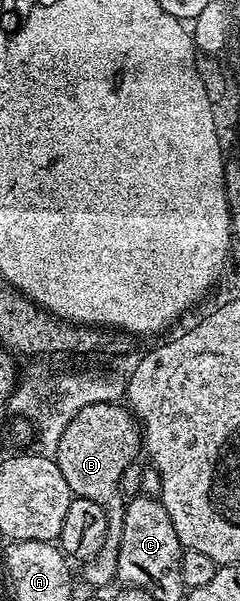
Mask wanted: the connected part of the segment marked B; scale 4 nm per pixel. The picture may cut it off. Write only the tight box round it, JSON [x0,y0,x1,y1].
[55,402,142,585]

